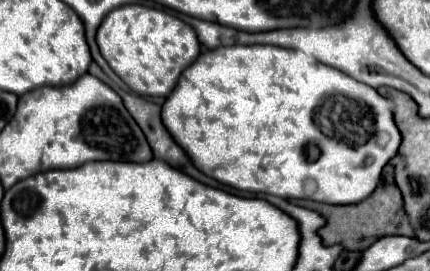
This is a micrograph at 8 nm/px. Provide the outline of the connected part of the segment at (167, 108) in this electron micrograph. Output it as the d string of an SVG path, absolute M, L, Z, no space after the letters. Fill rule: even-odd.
M221 46L215 50L207 50L205 54L201 54L197 58L197 62L193 62L179 78L177 86L173 88L173 92L167 96L163 108L161 108L161 120L165 122L165 128L169 130L169 134L173 134L173 140L177 140L177 144L181 148L185 148L185 154L191 158L193 166L197 170L201 170L203 174L219 180L221 184L227 184L231 188L237 190L245 190L245 192L265 192L265 194L273 194L273 196L281 196L281 198L307 198L307 200L315 200L315 202L325 202L325 204L355 204L365 200L379 184L381 178L381 170L383 166L397 154L397 148L401 144L401 134L395 126L393 120L393 102L389 102L387 98L383 98L377 90L373 90L371 86L365 86L353 78L349 78L345 72L337 70L337 68L329 68L321 62L313 62L311 58L305 58L305 54L297 52L297 50L289 50L289 48L279 48L279 46ZM327 96L347 96L351 100L363 102L367 104L367 108L371 110L371 126L367 130L367 140L363 144L359 144L359 148L353 148L345 142L333 140L329 136L325 136L319 126L315 124L315 112L317 108L323 104L323 100Z

